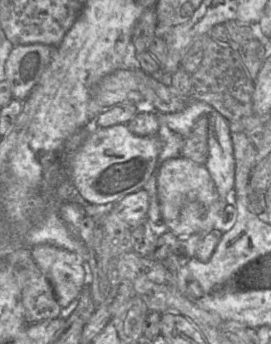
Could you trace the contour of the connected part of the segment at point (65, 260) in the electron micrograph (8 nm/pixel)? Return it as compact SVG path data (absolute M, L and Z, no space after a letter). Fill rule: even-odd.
M41 244L32 247L31 254L51 283L62 308L78 298L85 286L85 269L74 253L53 245Z

